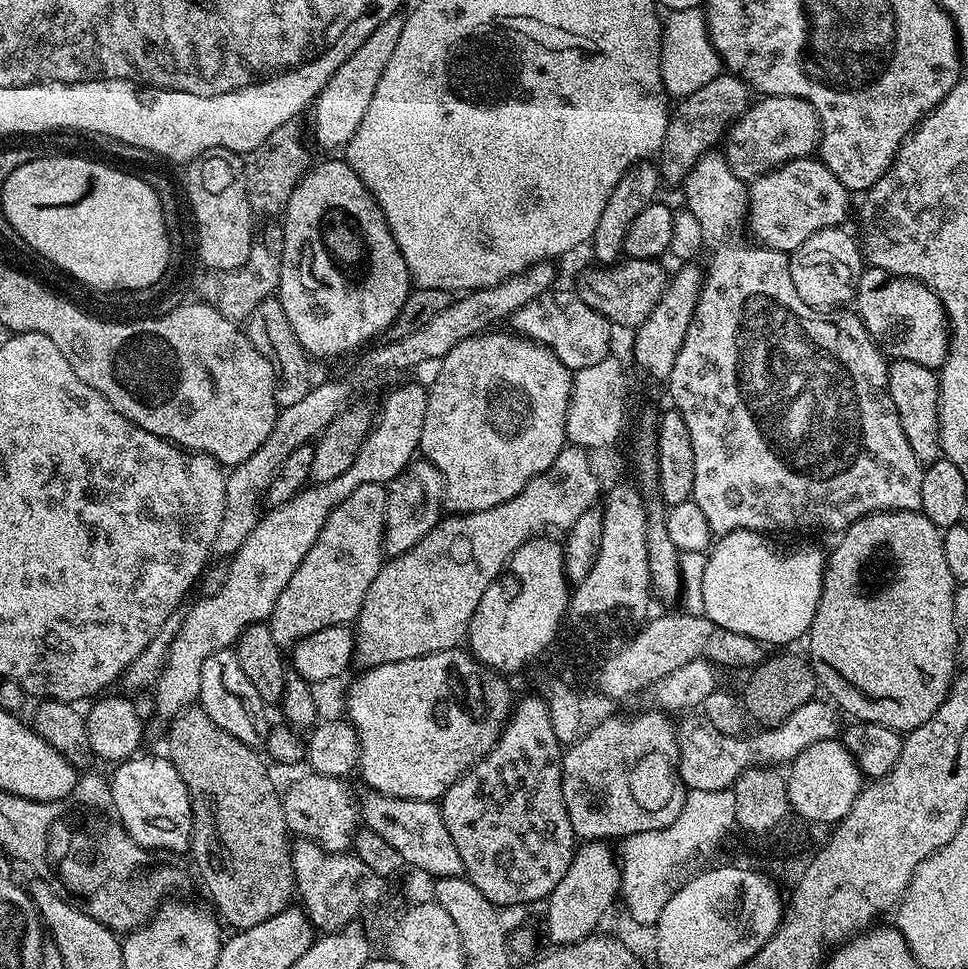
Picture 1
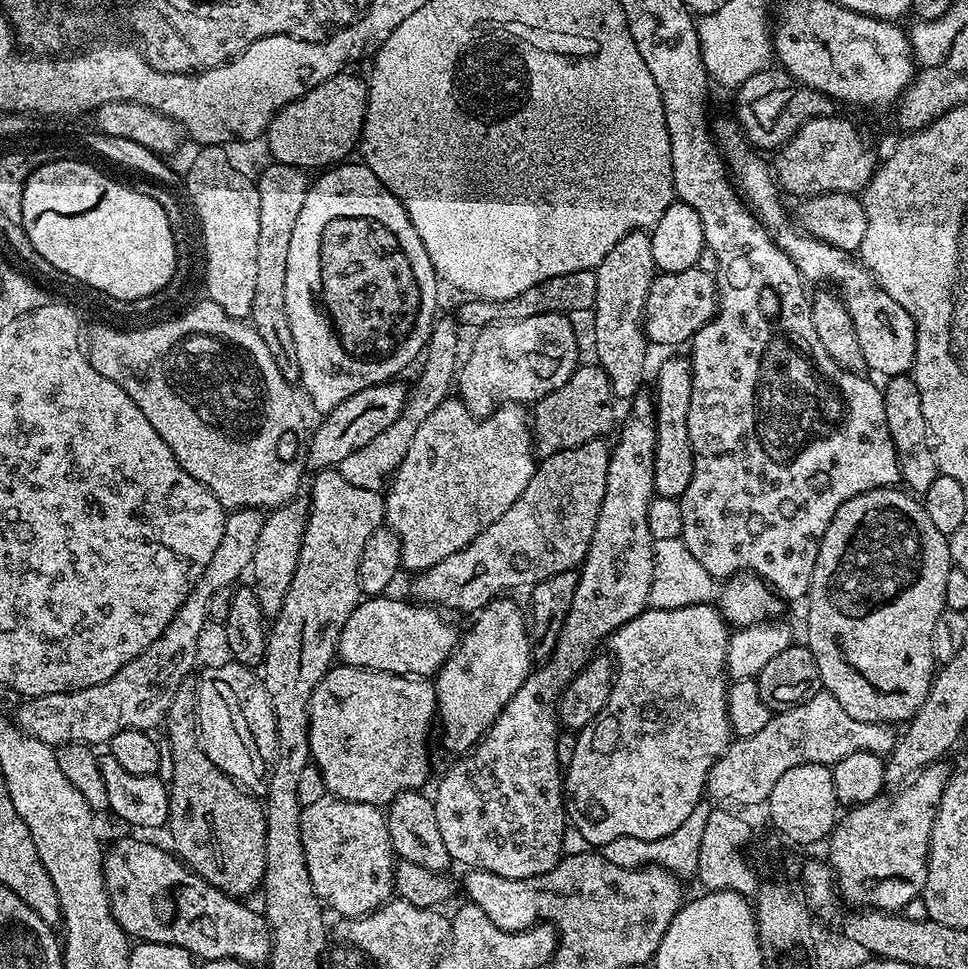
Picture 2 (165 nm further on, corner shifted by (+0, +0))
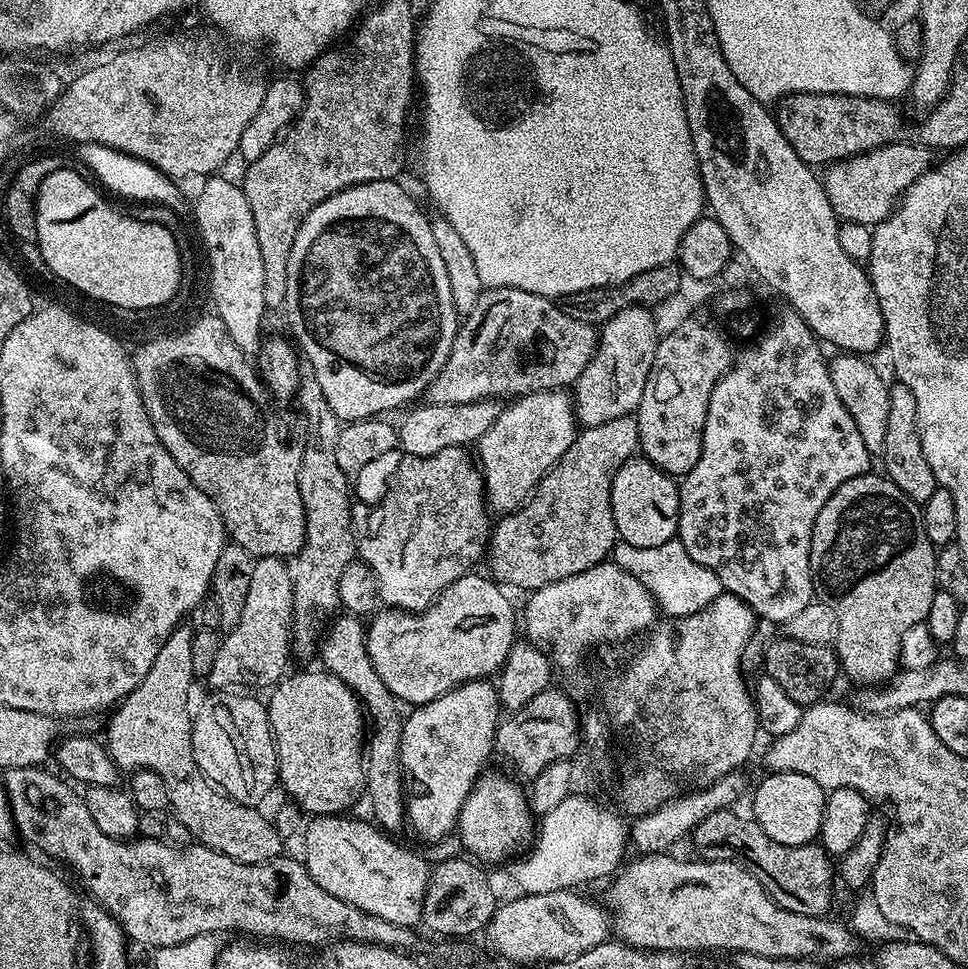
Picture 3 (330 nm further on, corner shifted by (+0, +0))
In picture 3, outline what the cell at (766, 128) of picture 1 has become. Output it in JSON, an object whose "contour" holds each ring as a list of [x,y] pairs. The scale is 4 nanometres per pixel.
{"contour":[[[893,142],[881,148],[871,148],[848,160],[838,160],[827,165],[822,172],[822,183],[826,190],[826,198],[830,198],[830,206],[841,221],[849,220],[859,224],[875,226],[882,223],[896,207],[904,191],[922,174],[933,167],[933,149],[924,148],[915,142]]]}

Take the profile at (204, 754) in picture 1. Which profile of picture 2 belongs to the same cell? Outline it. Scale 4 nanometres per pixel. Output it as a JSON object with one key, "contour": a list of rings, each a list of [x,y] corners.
{"contour":[[[189,678],[182,682],[182,686],[178,686],[174,698],[170,702],[170,710],[164,716],[162,725],[163,731],[168,731],[168,748],[166,744],[166,752],[172,755],[172,780],[170,779],[170,791],[168,794],[168,823],[166,832],[172,835],[171,847],[174,849],[175,855],[179,856],[192,871],[206,881],[212,884],[218,890],[222,890],[227,896],[235,896],[237,898],[248,898],[252,891],[259,889],[264,883],[264,871],[266,870],[266,822],[264,821],[264,804],[261,803],[253,793],[244,791],[240,785],[235,784],[226,774],[222,774],[222,770],[218,770],[218,766],[214,766],[214,762],[210,762],[210,758],[206,758],[203,748],[200,747],[200,737],[196,727],[196,685],[195,679]]]}

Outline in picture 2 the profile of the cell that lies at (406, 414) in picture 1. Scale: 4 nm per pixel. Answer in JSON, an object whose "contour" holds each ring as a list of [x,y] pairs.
{"contour":[[[451,315],[444,316],[435,321],[432,325],[432,333],[428,336],[428,346],[422,356],[422,363],[419,365],[420,377],[416,380],[416,385],[411,385],[408,393],[408,401],[404,404],[402,414],[382,430],[382,434],[377,434],[371,442],[366,442],[362,450],[354,450],[338,466],[338,471],[346,482],[353,486],[362,486],[362,490],[380,490],[385,487],[386,481],[402,466],[402,458],[410,450],[410,442],[414,442],[414,434],[418,434],[418,429],[422,427],[422,422],[438,410],[442,401],[449,399],[451,390],[454,388],[454,381],[458,376],[458,356],[456,360],[456,347],[460,344],[461,329]]]}

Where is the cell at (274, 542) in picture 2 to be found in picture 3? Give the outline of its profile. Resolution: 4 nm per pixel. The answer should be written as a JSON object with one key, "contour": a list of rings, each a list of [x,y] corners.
{"contour":[[[261,556],[256,560],[250,590],[246,594],[246,606],[242,606],[242,618],[238,618],[238,626],[231,628],[221,639],[218,658],[214,658],[214,666],[206,677],[206,684],[212,690],[268,690],[279,684],[289,671],[294,572],[284,564],[287,563],[279,556]]]}

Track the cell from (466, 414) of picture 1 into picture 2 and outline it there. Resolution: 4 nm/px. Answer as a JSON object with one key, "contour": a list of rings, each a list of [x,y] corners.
{"contour":[[[449,398],[442,401],[438,406],[438,410],[434,410],[434,414],[430,414],[430,418],[426,418],[426,422],[422,422],[422,427],[418,429],[418,434],[414,434],[414,442],[410,442],[410,450],[406,454],[406,458],[402,458],[402,466],[398,466],[398,470],[391,477],[390,487],[384,496],[384,519],[387,527],[393,528],[400,539],[401,565],[407,571],[409,568],[409,573],[412,574],[425,572],[430,566],[442,562],[442,558],[450,558],[450,554],[454,554],[458,550],[462,550],[462,546],[474,542],[474,538],[478,538],[478,534],[482,534],[482,530],[486,530],[486,526],[490,526],[490,522],[502,518],[502,514],[506,514],[506,510],[510,510],[510,506],[514,506],[514,502],[518,502],[522,490],[526,490],[530,478],[536,472],[537,463],[538,453],[532,438],[530,412],[525,405],[505,402],[499,408],[481,418],[477,413],[469,410],[464,405],[463,400],[459,398]]]}

